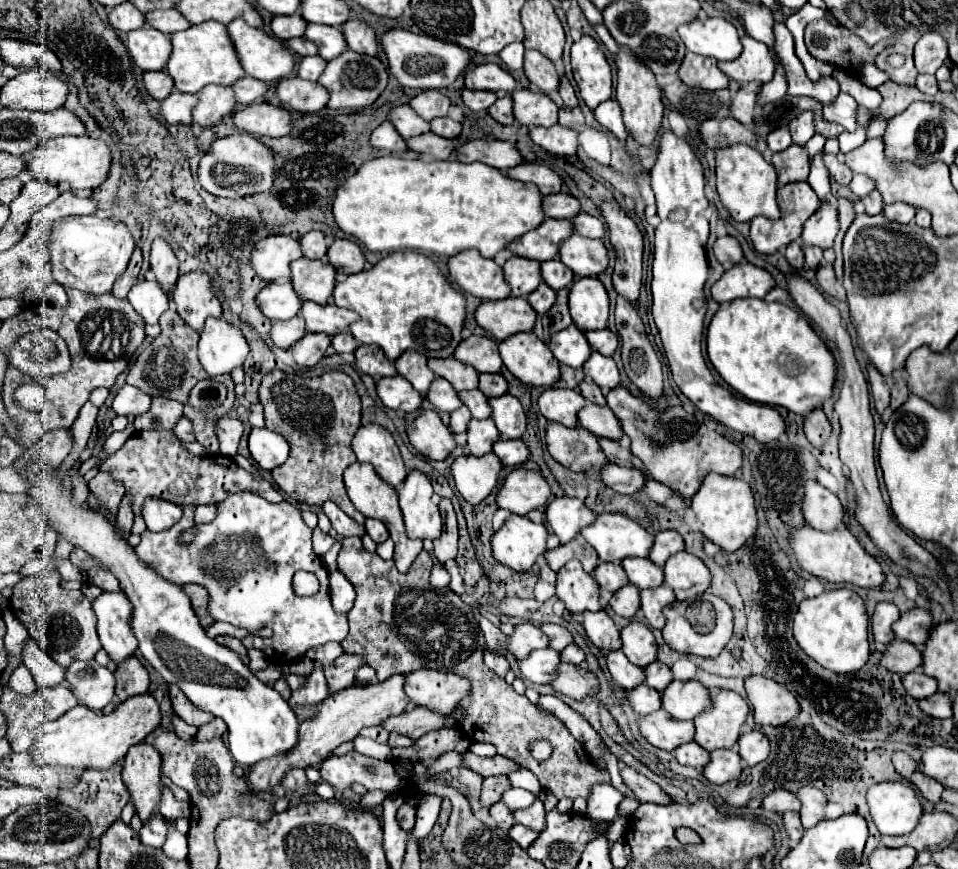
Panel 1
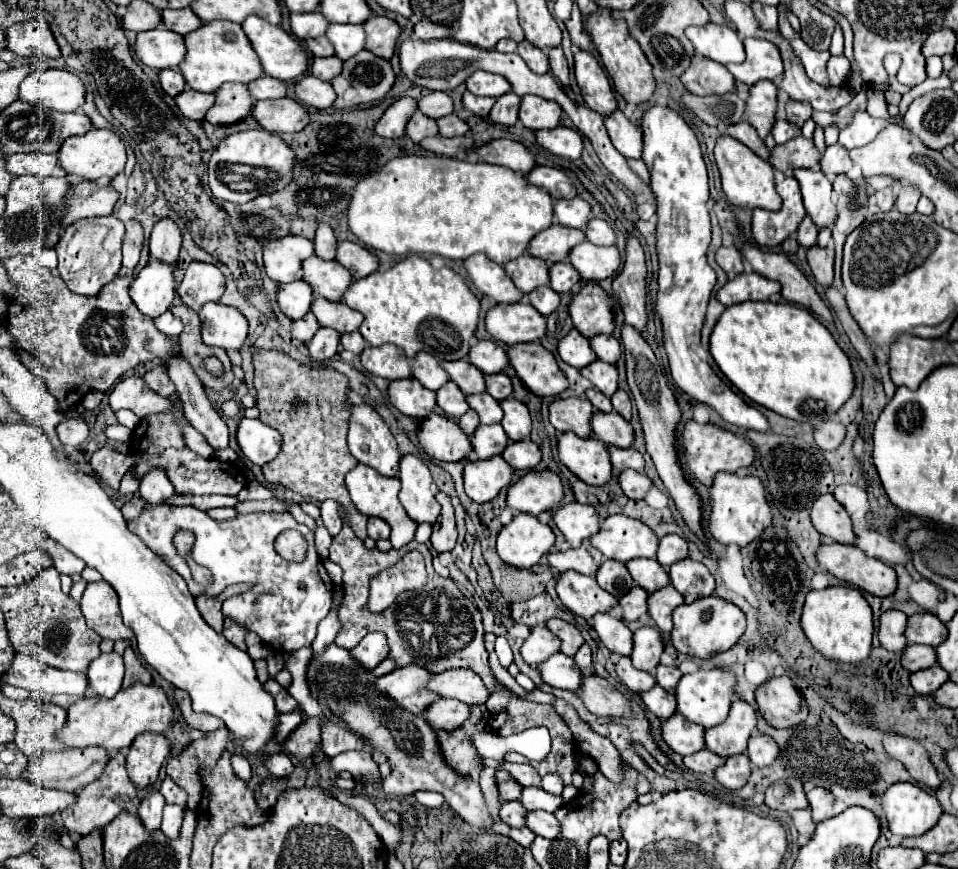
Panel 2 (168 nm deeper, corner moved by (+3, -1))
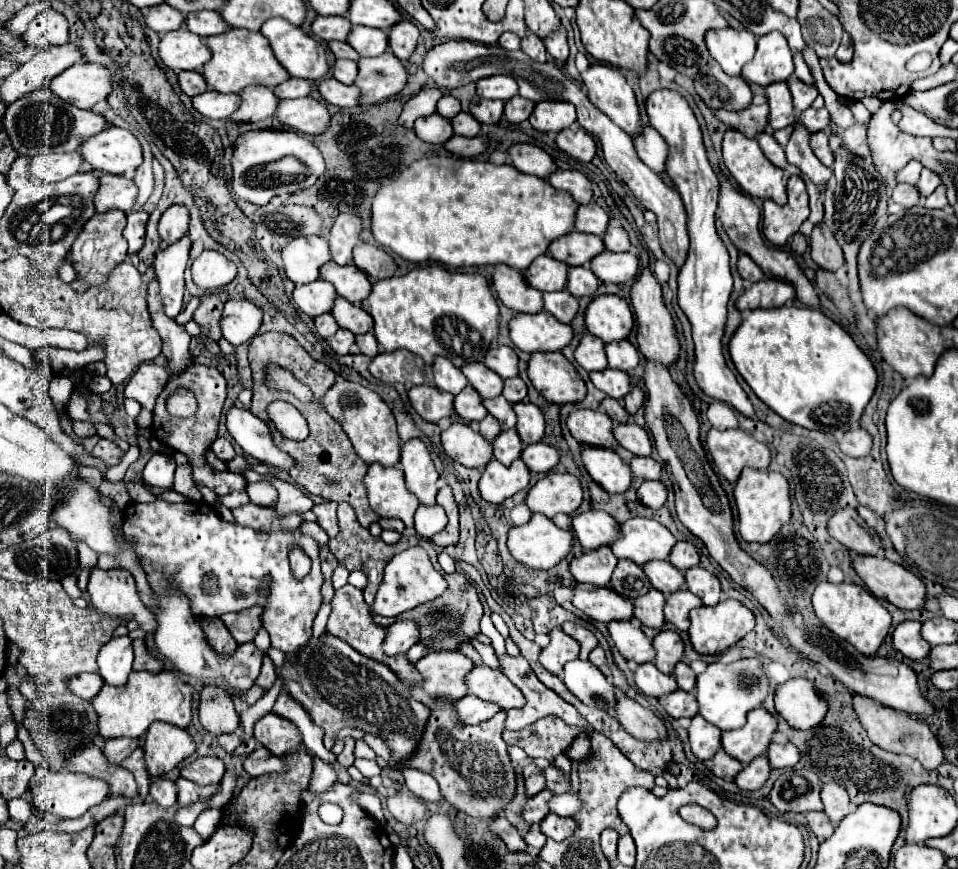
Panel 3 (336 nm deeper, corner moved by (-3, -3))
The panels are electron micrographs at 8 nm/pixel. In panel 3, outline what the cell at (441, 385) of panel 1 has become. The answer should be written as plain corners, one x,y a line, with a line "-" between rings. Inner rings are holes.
468,385
462,393
456,395
456,399
454,399
454,409
456,409
456,413
458,413
462,419
466,419
468,423
480,421
480,419
484,419
484,415
488,413
486,407
482,405
482,397
478,395
478,391
476,391
472,385

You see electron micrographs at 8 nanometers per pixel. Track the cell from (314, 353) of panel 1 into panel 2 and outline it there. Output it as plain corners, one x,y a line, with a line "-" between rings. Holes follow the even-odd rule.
318,329
312,341
306,343
306,347
314,361
324,361
338,353
338,343
340,343
340,335
334,329

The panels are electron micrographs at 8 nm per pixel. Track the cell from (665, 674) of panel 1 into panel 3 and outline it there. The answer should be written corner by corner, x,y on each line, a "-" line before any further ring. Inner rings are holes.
678,663
676,665
676,671
674,671
676,679
678,679
678,687
684,689
684,691
692,691
694,685
696,685
696,673
686,665
686,663

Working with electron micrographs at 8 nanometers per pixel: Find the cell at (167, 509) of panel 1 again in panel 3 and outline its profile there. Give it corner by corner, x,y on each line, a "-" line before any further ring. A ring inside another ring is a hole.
154,453
144,467
144,481
158,489
170,489
174,483
176,461
172,455

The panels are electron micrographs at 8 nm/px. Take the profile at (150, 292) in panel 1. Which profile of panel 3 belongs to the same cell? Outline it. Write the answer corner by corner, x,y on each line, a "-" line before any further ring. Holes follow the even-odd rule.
184,235
178,243
170,243
168,247
156,251
154,271
160,283
160,295
164,299
164,313
168,317
176,317
182,309
184,295
184,271
190,259
190,237

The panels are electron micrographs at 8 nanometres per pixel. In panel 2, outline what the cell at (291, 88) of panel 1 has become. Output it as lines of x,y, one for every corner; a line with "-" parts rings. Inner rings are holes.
306,75
300,81
296,81
294,95
296,95
296,101
300,101
302,105
316,107
316,109
332,107
334,99
336,99
332,85
326,81
320,81
312,75

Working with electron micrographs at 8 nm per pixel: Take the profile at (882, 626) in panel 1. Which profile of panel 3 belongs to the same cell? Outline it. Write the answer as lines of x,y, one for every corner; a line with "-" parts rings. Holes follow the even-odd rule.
904,621
900,623
896,629
894,629
894,635
892,635
892,641
894,641
894,647
908,659
912,661
920,661
924,657
928,657
930,653
930,643
926,643
920,635
920,627
922,623
918,621

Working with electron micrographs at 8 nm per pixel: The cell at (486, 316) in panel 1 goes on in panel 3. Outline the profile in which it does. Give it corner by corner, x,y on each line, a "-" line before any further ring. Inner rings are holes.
540,311
536,315
516,315
510,321
510,337
526,353
548,353
570,345
574,333
570,325
560,323
548,311

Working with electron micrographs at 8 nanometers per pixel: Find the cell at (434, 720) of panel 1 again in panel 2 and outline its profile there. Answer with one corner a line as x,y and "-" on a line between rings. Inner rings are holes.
436,699
424,711
424,719
428,719
428,725
436,733
460,729
460,725
468,719
468,715
470,715
470,707
456,699

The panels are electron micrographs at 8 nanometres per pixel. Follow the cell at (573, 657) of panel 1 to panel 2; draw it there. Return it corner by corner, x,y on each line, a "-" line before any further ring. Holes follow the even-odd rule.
586,643
578,649
578,653
574,655
574,661
576,661
576,665
580,667
580,671
584,675
592,675
594,673
594,669
592,669
592,653
590,653
590,647

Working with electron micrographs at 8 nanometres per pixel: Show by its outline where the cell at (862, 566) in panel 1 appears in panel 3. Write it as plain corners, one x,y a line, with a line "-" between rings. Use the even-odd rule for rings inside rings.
856,557
854,559
854,569
862,577
866,587
878,599
886,599
900,609
924,609
924,605
926,605
926,585
910,569
888,561
886,557

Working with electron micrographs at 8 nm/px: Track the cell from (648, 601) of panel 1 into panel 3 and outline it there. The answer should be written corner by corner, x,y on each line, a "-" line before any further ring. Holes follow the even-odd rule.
680,589
676,593
670,593
666,597
666,607
664,607
666,621
672,623
678,631
688,631
688,627
690,627
688,613
696,607
702,607
702,601
694,593
690,593
688,589

